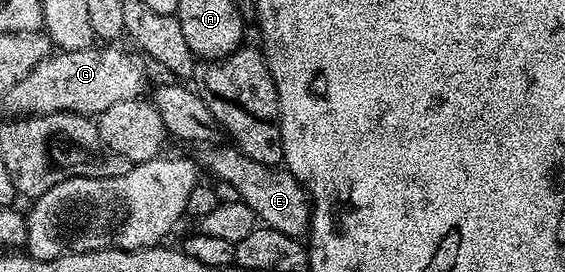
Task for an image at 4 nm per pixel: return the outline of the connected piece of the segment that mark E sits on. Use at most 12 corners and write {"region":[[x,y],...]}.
{"region":[[210,144],[203,171],[263,226],[302,238],[310,196],[285,168]]}

